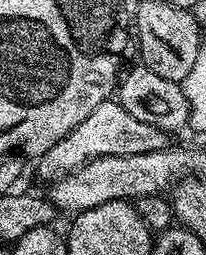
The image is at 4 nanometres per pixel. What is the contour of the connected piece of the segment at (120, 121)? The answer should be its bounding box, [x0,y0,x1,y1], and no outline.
[37,98,170,184]

